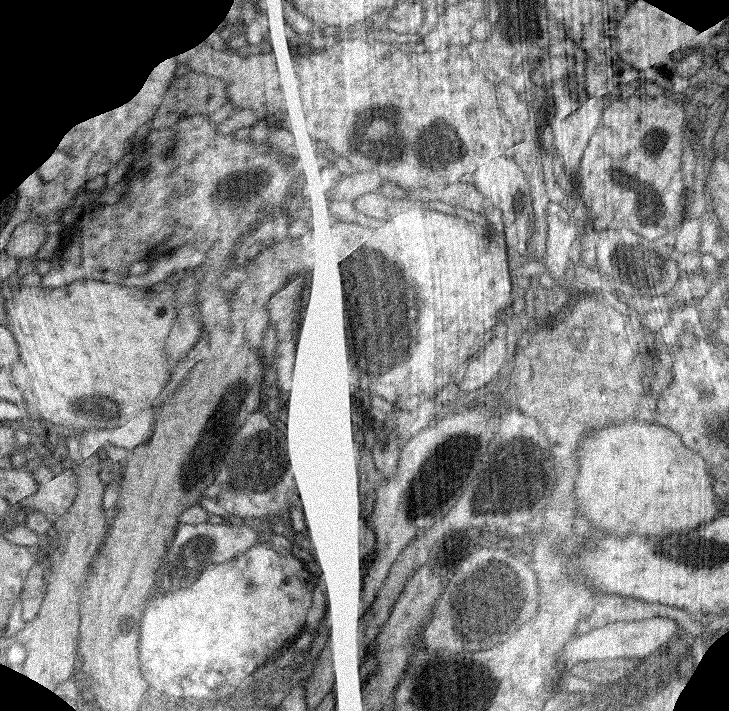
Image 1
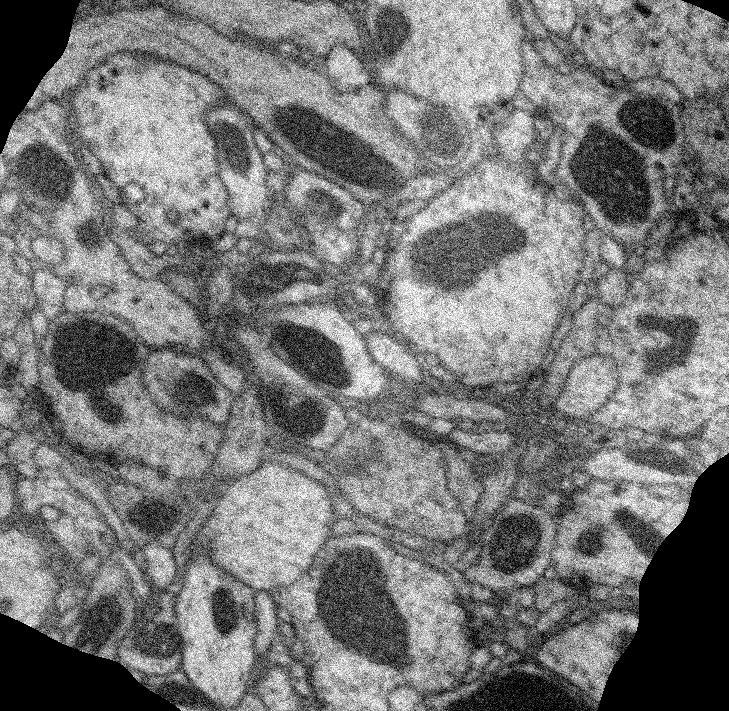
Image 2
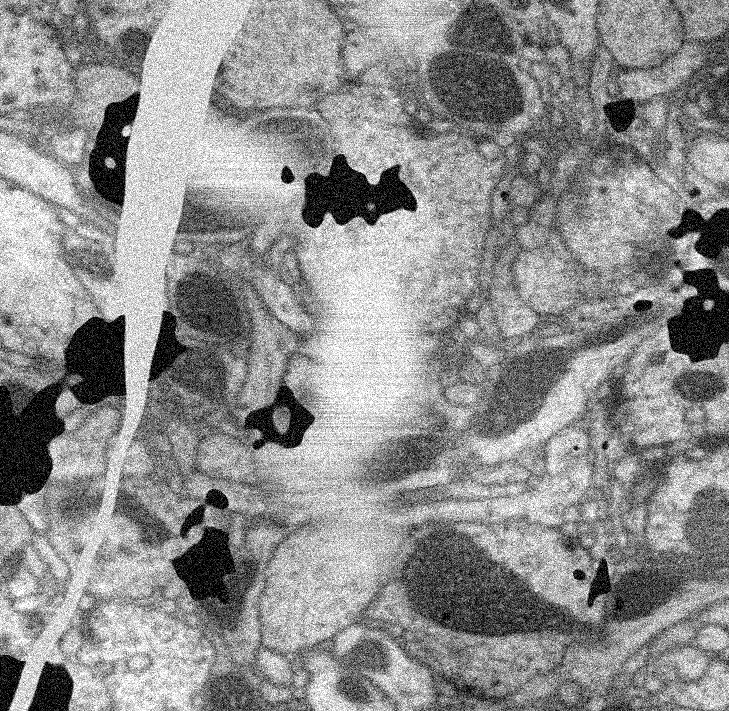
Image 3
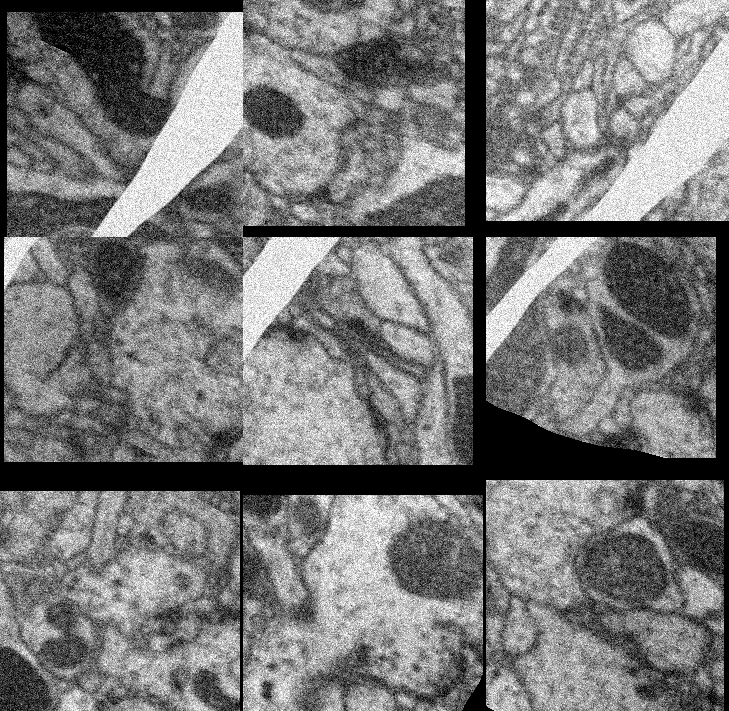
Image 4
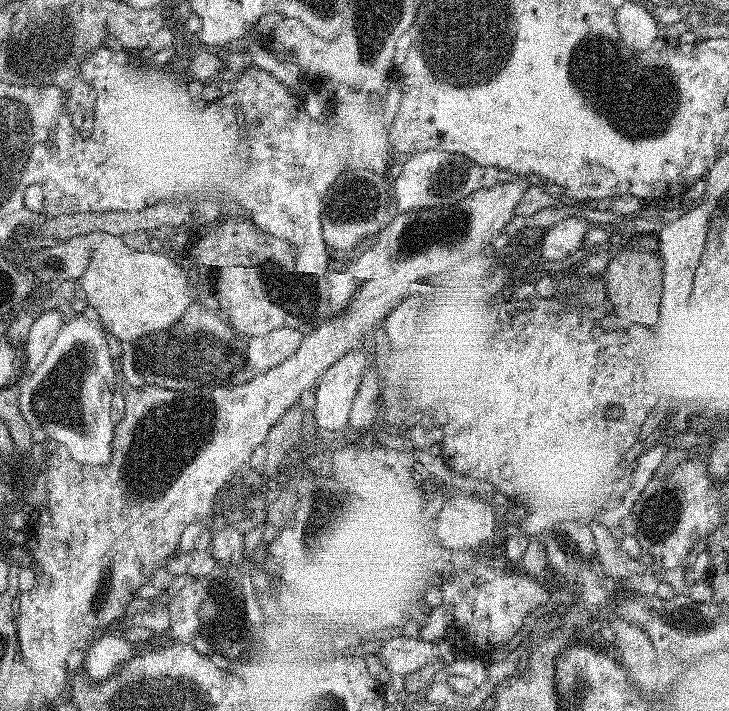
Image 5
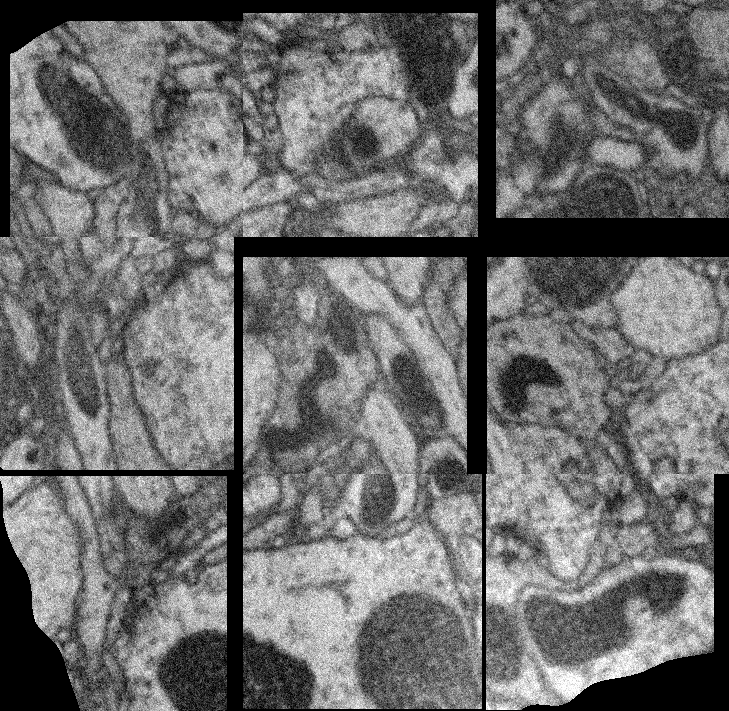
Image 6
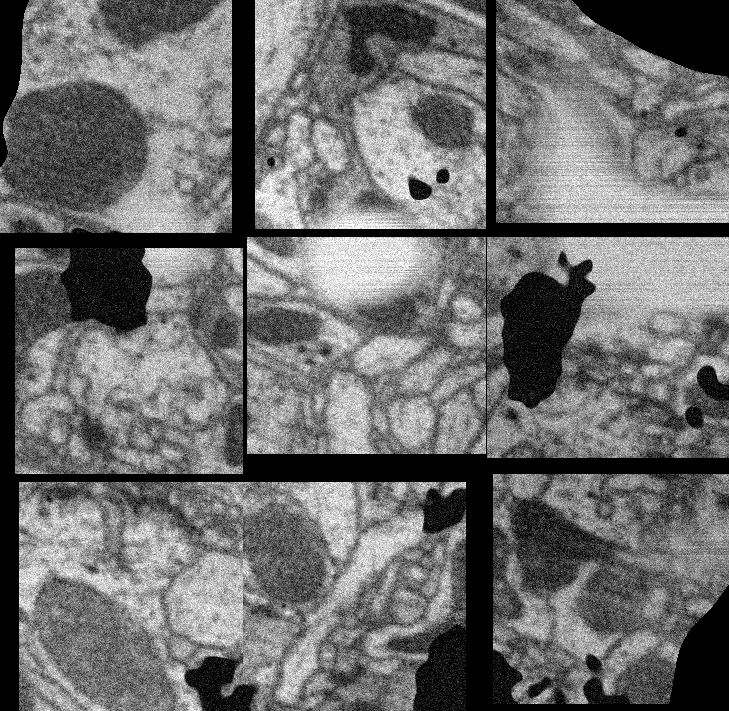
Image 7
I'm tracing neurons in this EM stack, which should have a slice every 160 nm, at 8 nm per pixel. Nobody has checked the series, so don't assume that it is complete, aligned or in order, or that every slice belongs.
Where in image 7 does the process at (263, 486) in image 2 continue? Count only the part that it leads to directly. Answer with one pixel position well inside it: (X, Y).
(222, 601)

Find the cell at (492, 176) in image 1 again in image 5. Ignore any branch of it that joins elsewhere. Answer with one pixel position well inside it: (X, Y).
(463, 524)

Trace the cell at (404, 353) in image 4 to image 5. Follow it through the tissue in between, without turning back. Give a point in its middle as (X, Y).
(399, 326)

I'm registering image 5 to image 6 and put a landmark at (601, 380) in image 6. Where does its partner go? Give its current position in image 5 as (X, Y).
(184, 232)

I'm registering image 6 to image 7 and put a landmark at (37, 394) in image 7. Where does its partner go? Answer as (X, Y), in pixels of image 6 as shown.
(620, 566)

